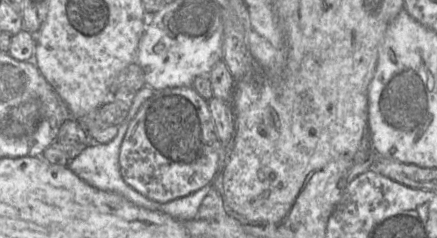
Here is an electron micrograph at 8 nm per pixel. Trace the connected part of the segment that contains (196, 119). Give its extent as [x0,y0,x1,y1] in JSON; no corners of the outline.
[120,86,222,203]

